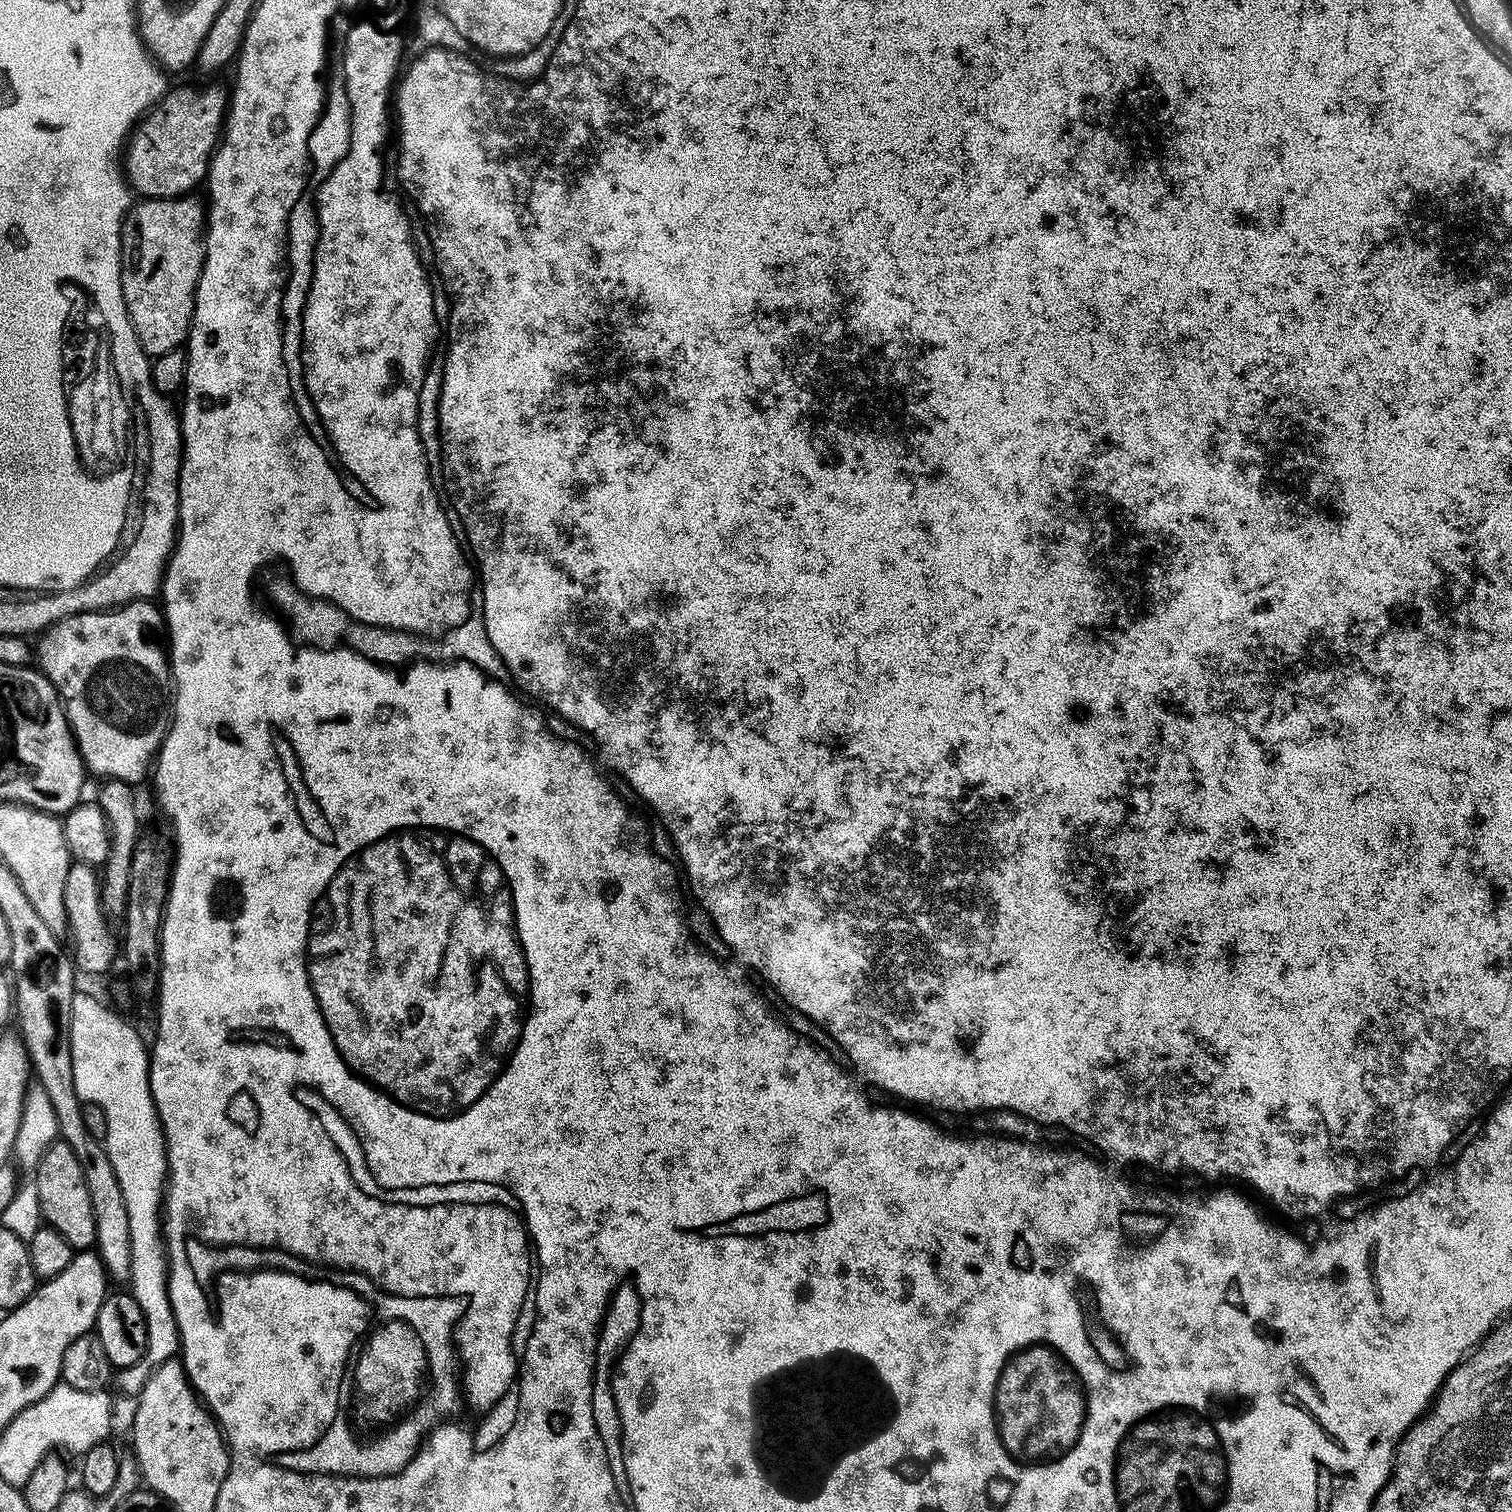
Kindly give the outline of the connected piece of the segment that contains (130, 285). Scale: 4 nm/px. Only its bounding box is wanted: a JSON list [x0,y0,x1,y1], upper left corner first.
[120,195,206,357]

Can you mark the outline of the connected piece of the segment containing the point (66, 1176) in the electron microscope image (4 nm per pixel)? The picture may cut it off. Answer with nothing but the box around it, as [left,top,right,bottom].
[34,1139,96,1250]

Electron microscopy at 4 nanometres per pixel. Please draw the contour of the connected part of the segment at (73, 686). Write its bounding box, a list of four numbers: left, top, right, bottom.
[34,599,174,786]

